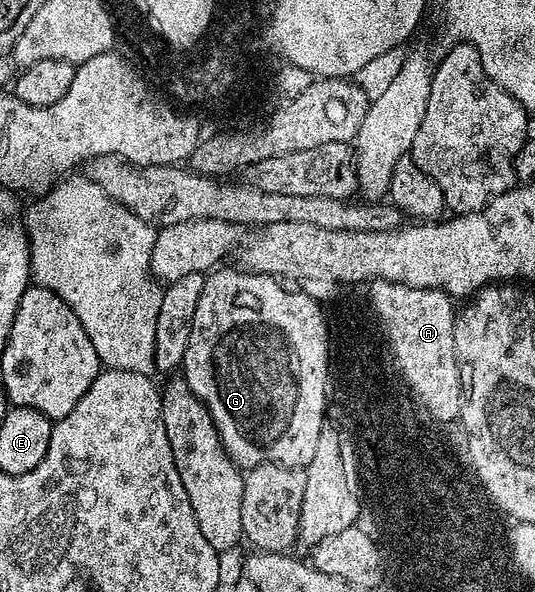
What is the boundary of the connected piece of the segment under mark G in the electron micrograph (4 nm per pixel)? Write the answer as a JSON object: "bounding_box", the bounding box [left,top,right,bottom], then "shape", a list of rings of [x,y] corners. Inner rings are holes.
{"bounding_box":[180,268,331,468],"shape":[[[236,268],[237,270],[221,269],[214,269],[206,277],[203,292],[199,292],[199,304],[195,308],[195,320],[191,320],[191,336],[187,340],[187,352],[180,365],[185,383],[189,385],[196,398],[209,409],[209,415],[213,418],[221,442],[225,446],[230,460],[237,466],[252,468],[260,462],[274,462],[276,466],[304,468],[309,465],[311,456],[315,456],[319,436],[327,429],[325,405],[329,402],[331,379],[325,374],[325,324],[319,312],[322,303],[314,299],[309,292],[292,294],[291,291],[284,290],[280,286],[282,283],[272,274],[246,272],[241,268]]]}

